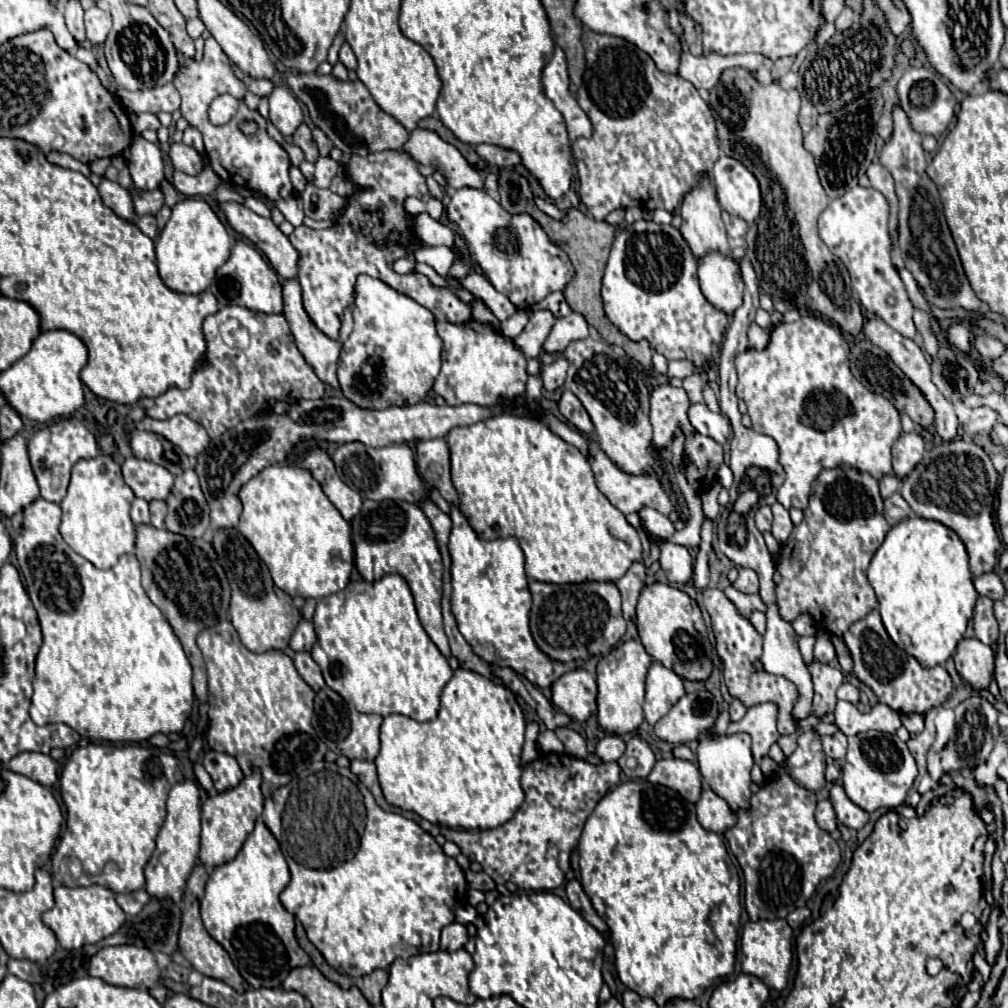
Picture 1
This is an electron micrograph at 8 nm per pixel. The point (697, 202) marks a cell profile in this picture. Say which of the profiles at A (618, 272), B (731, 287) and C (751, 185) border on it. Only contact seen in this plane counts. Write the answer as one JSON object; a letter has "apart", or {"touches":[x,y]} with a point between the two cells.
{"A":{"touches":[687,244]},"B":{"touches":[714,252]},"C":{"touches":[714,191]}}

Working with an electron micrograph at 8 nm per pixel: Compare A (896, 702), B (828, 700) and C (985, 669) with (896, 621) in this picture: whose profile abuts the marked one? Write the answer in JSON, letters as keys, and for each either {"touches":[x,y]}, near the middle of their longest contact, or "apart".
{"A":{"touches":[901,648]},"B":"apart","C":{"touches":[955,648]}}

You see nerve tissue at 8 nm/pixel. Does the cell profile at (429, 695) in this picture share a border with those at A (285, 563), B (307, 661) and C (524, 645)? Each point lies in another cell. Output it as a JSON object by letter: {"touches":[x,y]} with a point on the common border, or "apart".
{"A":{"touches":[335,592]},"B":{"touches":[319,667]},"C":"apart"}

